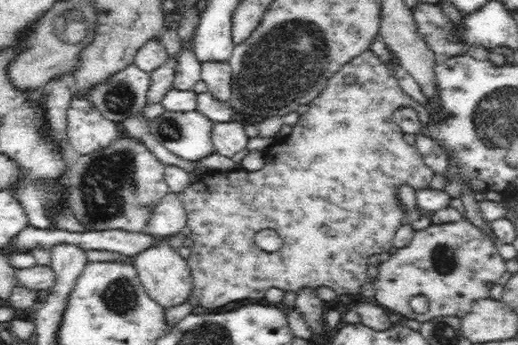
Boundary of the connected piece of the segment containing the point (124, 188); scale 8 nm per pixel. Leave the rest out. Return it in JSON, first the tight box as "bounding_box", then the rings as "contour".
{"bounding_box":[65,138,171,232],"contour":[[[118,138],[104,149],[81,155],[65,171],[69,185],[67,203],[74,217],[88,231],[143,232],[153,207],[171,192],[164,177],[165,167],[142,141]]]}

